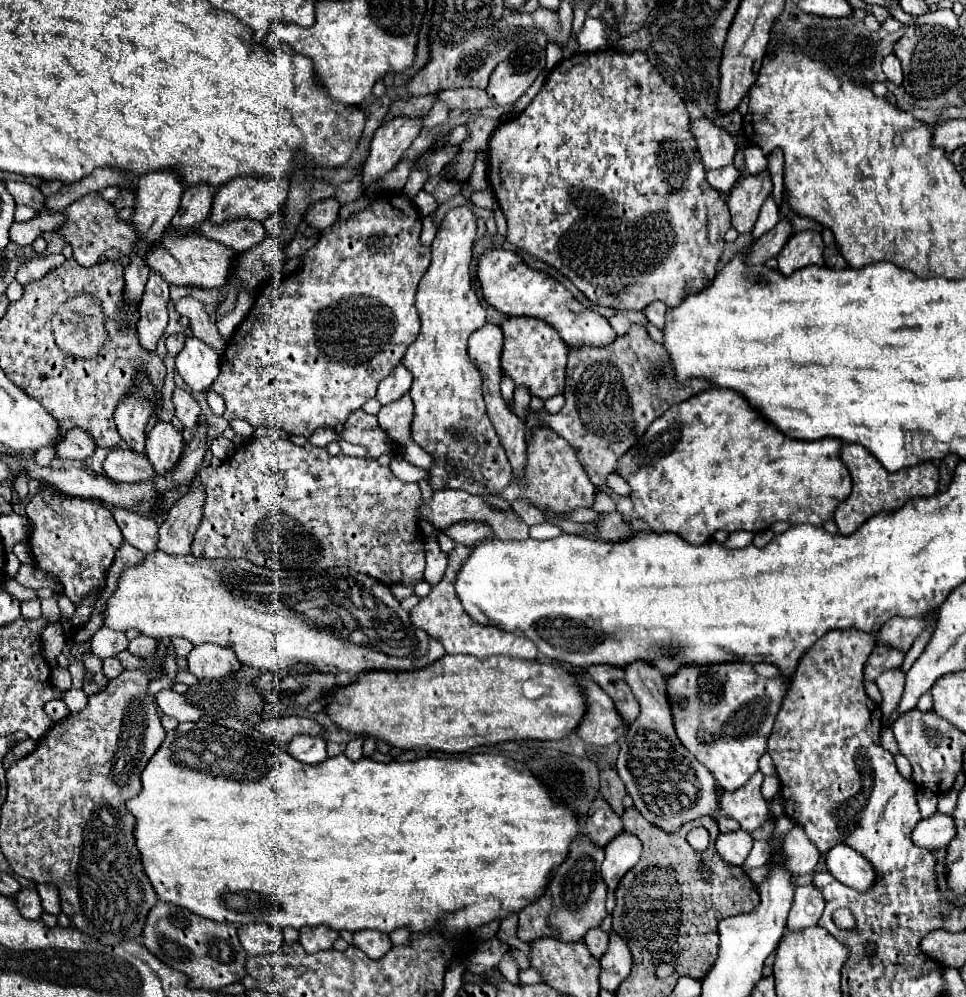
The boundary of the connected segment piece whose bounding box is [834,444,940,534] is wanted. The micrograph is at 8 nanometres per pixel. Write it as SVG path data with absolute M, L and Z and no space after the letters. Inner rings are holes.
M844 444L842 448L842 460L848 466L852 474L852 494L836 508L834 520L840 530L840 534L852 534L856 532L870 516L882 512L882 510L898 510L902 508L910 498L916 496L932 496L938 490L938 468L934 462L920 462L910 468L902 468L898 472L888 472L864 446L860 444Z

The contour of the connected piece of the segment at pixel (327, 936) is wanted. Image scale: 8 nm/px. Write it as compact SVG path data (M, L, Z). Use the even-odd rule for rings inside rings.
M304 926L300 930L300 944L304 946L304 950L308 954L316 954L316 952L322 952L322 950L332 950L332 944L334 940L338 938L340 934L328 926Z

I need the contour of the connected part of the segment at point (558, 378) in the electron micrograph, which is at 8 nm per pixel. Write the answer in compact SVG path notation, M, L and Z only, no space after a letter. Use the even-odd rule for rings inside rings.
M508 318L502 322L504 332L504 350L502 350L502 372L514 380L516 386L526 386L530 396L536 398L552 398L564 392L564 376L566 376L566 360L568 346L560 338L560 334L538 318Z

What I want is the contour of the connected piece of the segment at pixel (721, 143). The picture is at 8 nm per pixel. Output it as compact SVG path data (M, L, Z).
M708 118L692 122L692 132L698 142L698 152L702 156L706 170L718 170L732 164L736 154L736 144L728 132L716 128Z

